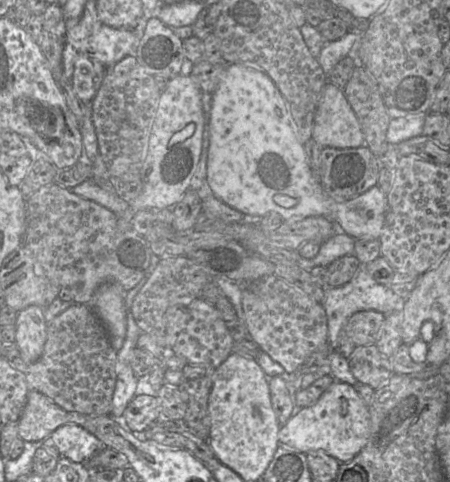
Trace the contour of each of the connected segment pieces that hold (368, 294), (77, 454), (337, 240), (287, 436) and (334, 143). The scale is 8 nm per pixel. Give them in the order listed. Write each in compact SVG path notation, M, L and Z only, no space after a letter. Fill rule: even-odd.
M360 267L355 276L345 285L335 288L327 287L325 289L324 299L321 305L327 317L328 346L331 350L337 350L340 331L349 317L354 313L371 310L387 315L396 310L402 311L403 302L403 299L394 294L386 286L375 282L368 272L363 267Z
M65 424L58 427L50 437L62 457L79 464L86 464L104 447L96 436L76 424Z
M346 233L332 235L320 246L318 254L310 260L300 260L300 267L310 271L313 267L328 267L336 259L353 255L355 238Z
M334 381L311 406L303 407L282 425L278 432L279 445L287 445L306 454L311 450L323 450L340 463L352 459L366 445L370 430L368 407L354 387Z
M327 82L316 108L312 138L321 147L339 149L364 146L361 125L343 89Z

